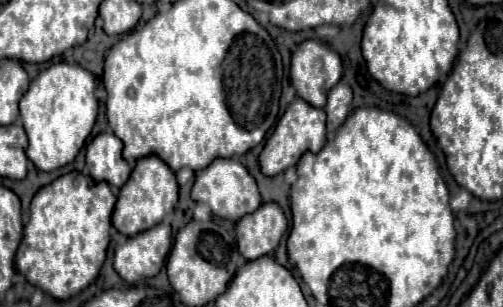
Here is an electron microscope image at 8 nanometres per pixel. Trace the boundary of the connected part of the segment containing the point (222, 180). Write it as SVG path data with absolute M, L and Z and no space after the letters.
M231 158L213 160L207 168L203 168L195 178L191 198L195 202L205 202L215 216L227 218L233 222L243 218L245 214L255 212L261 206L261 194L259 194L257 182L253 180L253 176L247 172L247 168L241 162Z

